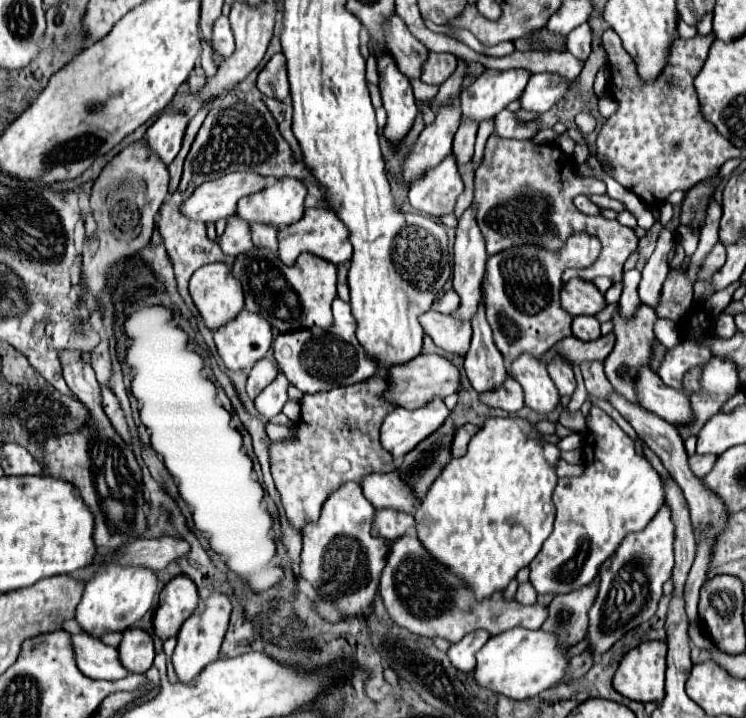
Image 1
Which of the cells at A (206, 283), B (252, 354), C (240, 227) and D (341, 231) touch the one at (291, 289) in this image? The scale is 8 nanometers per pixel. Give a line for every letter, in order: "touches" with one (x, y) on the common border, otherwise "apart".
A: touches (240, 285)
B: touches (259, 314)
C: touches (244, 252)
D: touches (305, 253)

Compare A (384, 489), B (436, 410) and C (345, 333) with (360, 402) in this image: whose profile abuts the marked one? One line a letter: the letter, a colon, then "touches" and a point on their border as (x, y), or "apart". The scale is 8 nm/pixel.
A: touches (377, 472)
B: touches (379, 436)
C: touches (342, 386)

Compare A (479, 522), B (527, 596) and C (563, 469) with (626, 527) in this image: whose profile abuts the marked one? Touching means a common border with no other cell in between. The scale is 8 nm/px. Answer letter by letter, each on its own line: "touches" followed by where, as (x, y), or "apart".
A: touches (552, 524)
B: touches (534, 587)
C: touches (577, 475)

